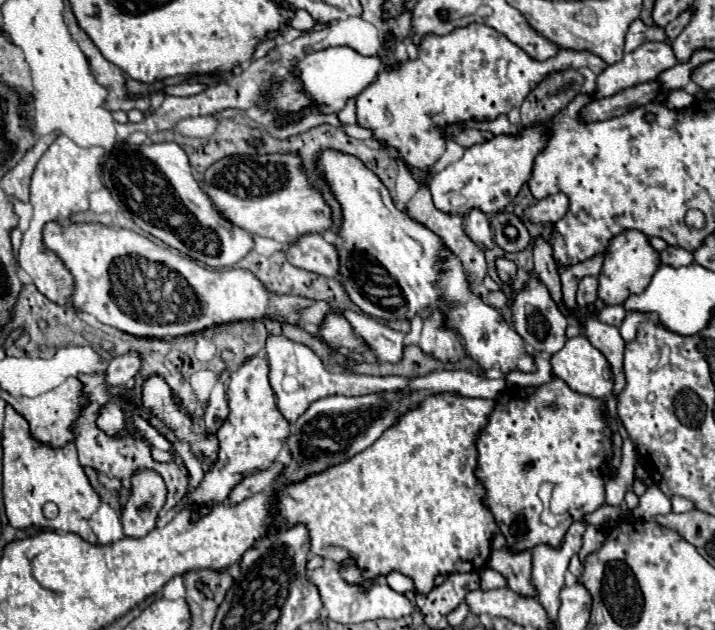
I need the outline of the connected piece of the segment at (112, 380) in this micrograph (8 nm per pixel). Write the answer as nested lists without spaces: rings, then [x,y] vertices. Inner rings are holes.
[[[128,351],[128,353],[124,353],[124,355],[114,357],[114,359],[108,363],[106,381],[108,381],[108,385],[112,385],[112,387],[132,383],[134,377],[136,377],[136,373],[138,373],[140,369],[142,369],[140,353],[138,353],[138,351]]]

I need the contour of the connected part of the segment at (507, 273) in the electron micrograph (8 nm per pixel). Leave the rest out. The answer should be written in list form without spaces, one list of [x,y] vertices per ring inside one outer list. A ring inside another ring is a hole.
[[[498,257],[496,259],[496,273],[498,273],[498,277],[500,277],[500,281],[504,285],[512,285],[514,283],[516,271],[518,271],[518,267],[516,267],[514,261],[510,261],[506,257]]]

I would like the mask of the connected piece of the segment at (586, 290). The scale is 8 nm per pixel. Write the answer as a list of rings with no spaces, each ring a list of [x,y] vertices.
[[[584,277],[578,285],[576,293],[576,303],[580,309],[592,305],[598,299],[598,279],[596,277]]]

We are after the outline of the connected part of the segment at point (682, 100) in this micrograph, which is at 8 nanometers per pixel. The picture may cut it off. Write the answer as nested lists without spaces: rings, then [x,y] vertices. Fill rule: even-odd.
[[[672,89],[666,93],[666,107],[668,109],[684,109],[694,101],[694,97],[690,93],[686,93],[684,89]]]

